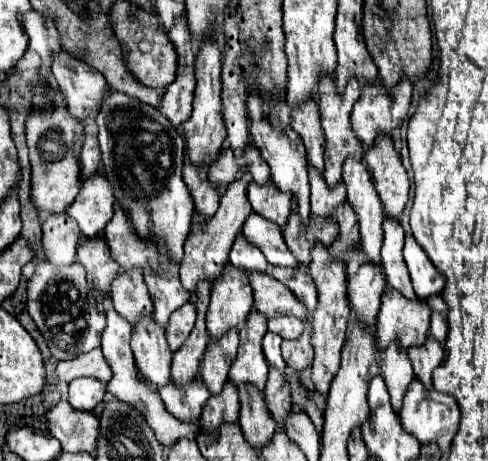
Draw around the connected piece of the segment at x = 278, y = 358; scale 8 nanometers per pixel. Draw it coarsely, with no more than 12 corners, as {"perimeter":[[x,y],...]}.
{"perimeter":[[274,332],[264,336],[264,354],[270,366],[284,370],[280,354],[282,336]]}

